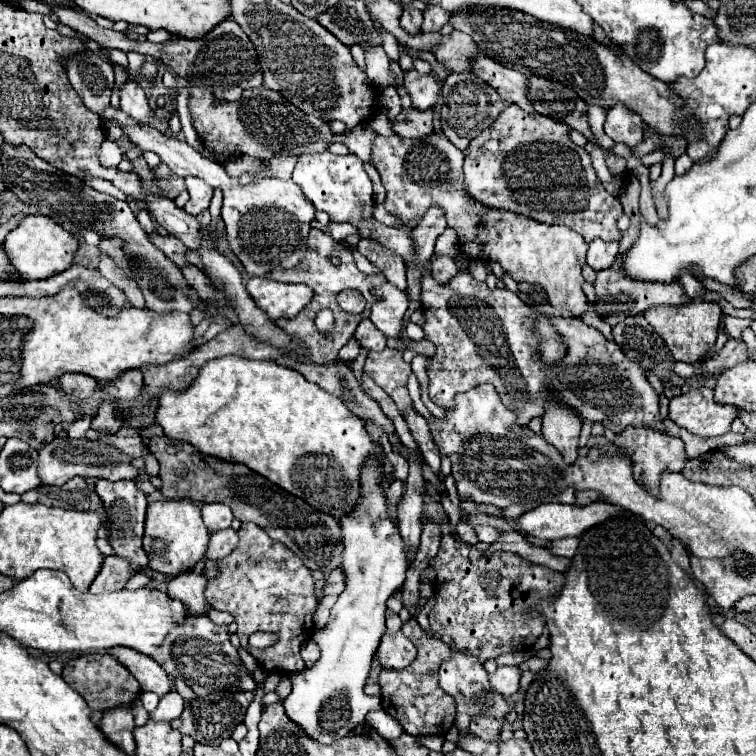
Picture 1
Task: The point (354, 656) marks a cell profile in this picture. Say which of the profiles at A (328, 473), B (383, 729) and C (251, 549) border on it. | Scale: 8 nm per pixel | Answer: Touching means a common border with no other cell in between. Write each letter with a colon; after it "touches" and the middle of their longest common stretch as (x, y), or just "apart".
A: touches (358, 483)
B: touches (370, 711)
C: touches (296, 671)

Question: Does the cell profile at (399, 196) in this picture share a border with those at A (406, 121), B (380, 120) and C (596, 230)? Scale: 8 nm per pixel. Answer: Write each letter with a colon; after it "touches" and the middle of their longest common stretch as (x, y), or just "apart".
A: touches (414, 137)
B: touches (388, 136)
C: touches (514, 211)

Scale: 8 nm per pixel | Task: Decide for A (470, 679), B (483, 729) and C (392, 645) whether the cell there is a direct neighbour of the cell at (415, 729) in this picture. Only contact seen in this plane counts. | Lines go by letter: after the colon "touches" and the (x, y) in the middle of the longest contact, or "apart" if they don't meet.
A: touches (446, 691)
B: apart
C: touches (412, 644)

